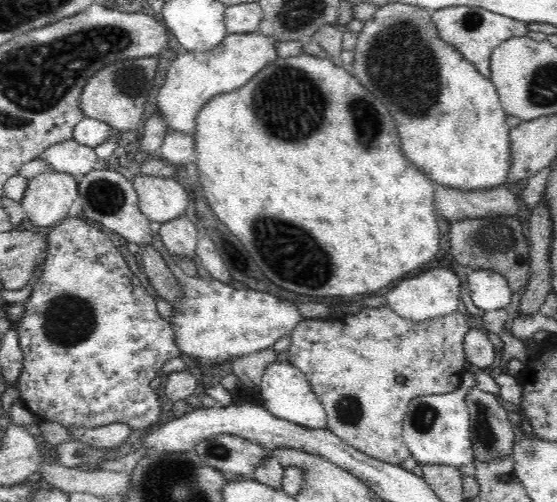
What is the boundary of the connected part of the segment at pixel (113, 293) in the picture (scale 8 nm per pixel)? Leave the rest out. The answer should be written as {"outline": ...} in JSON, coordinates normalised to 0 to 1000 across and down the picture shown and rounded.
{"outline":[[[135,418],[127,420],[101,452],[95,452],[86,468],[84,508],[75,548],[59,564],[52,600],[45,608],[45,624],[29,647],[29,661],[43,711],[39,743],[31,765],[36,777],[36,797],[66,837],[95,839],[117,847],[117,851],[160,849],[162,853],[180,853],[185,847],[215,839],[230,847],[237,861],[253,863],[275,847],[282,847],[285,835],[291,835],[289,827],[294,825],[289,815],[291,801],[285,787],[271,773],[271,761],[289,747],[289,733],[303,715],[327,707],[312,681],[312,659],[305,641],[289,631],[275,592],[235,542],[228,520],[221,516],[221,508],[210,498],[196,468],[189,468],[176,454],[156,446],[156,440],[145,438]]]}

